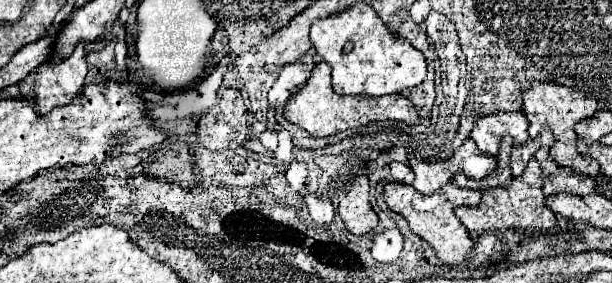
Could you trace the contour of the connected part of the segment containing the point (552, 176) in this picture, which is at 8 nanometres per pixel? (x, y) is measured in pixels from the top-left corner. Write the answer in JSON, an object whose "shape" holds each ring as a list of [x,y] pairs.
{"shape":[[[546,149],[536,151],[534,157],[538,159],[538,163],[542,165],[542,171],[544,171],[544,187],[542,187],[544,195],[552,195],[552,193],[560,193],[560,191],[586,195],[596,189],[594,179],[590,179],[588,175],[576,173],[568,167],[556,165]]]}

